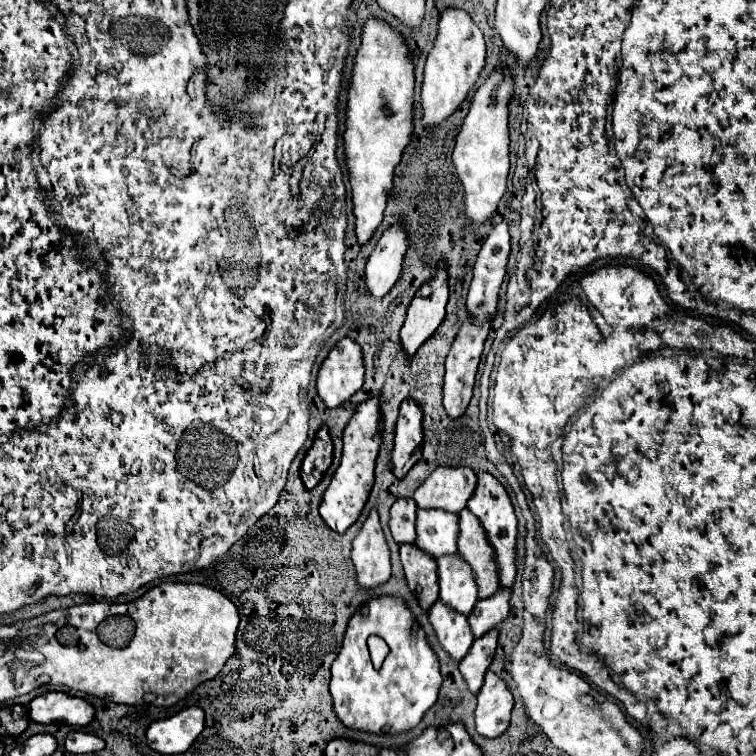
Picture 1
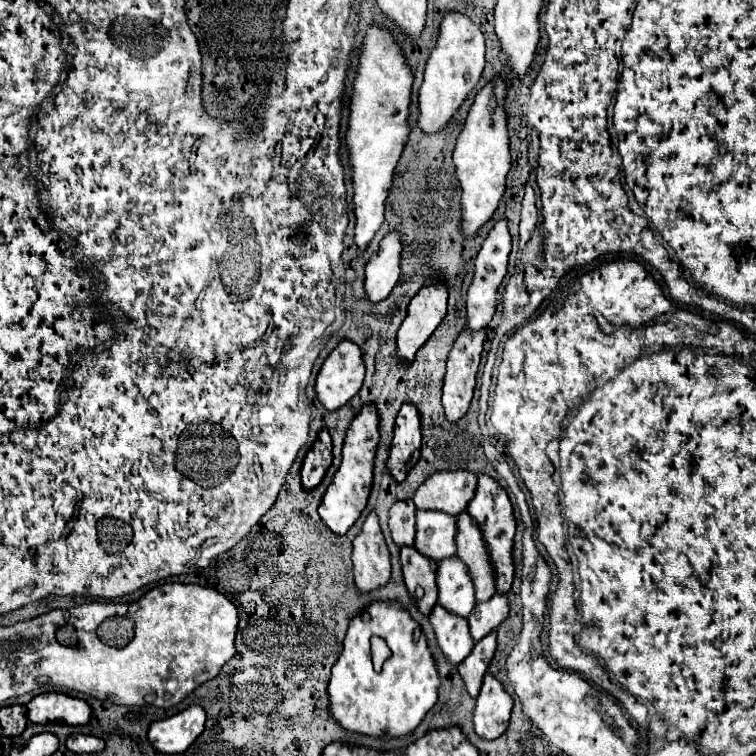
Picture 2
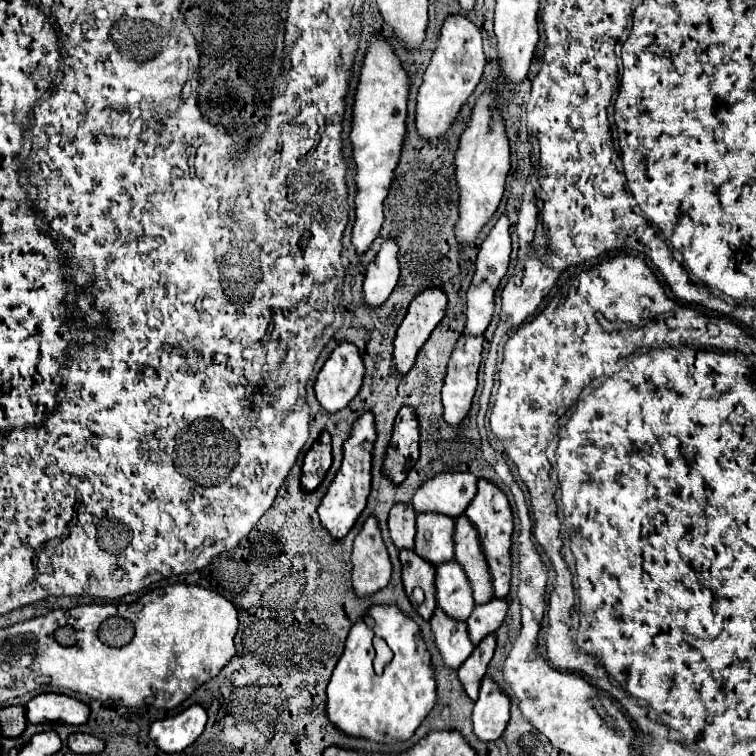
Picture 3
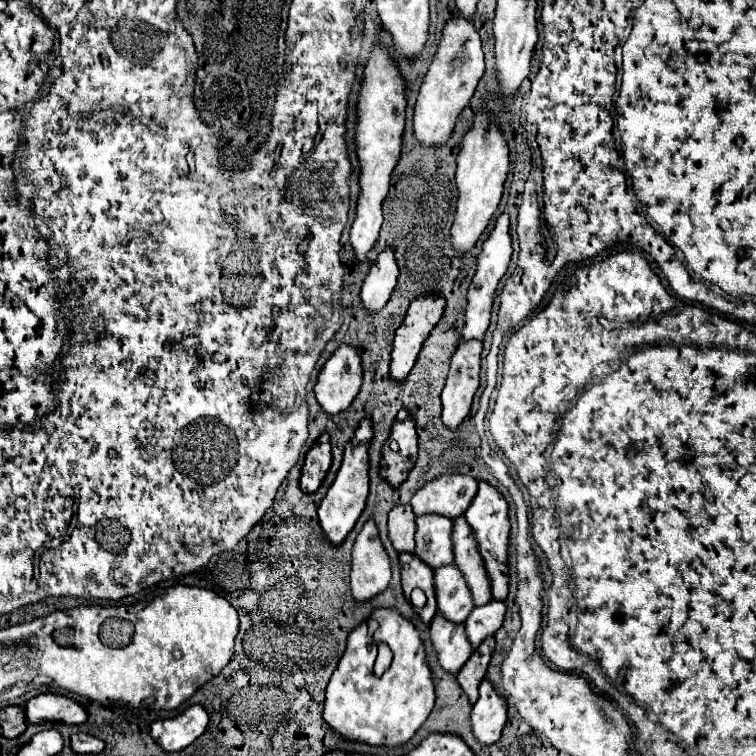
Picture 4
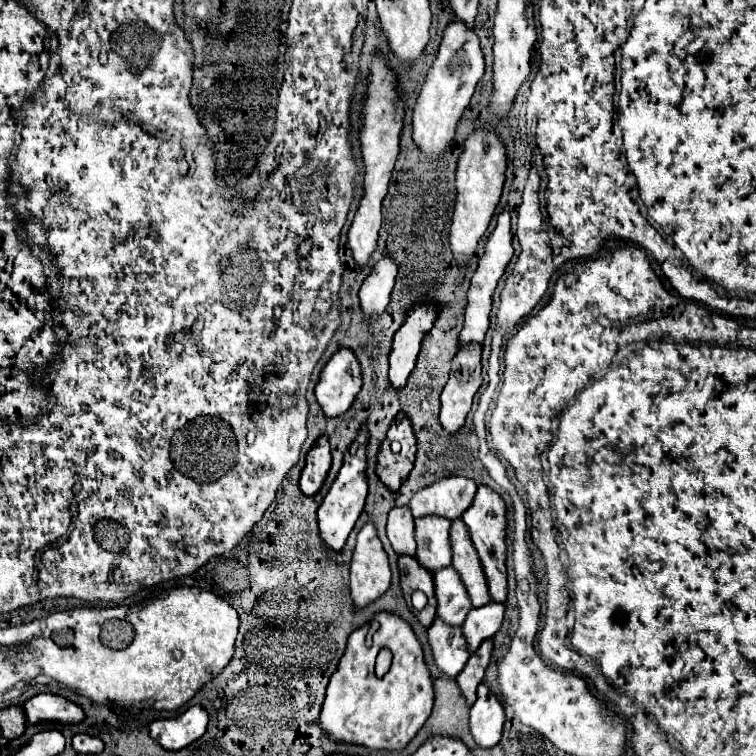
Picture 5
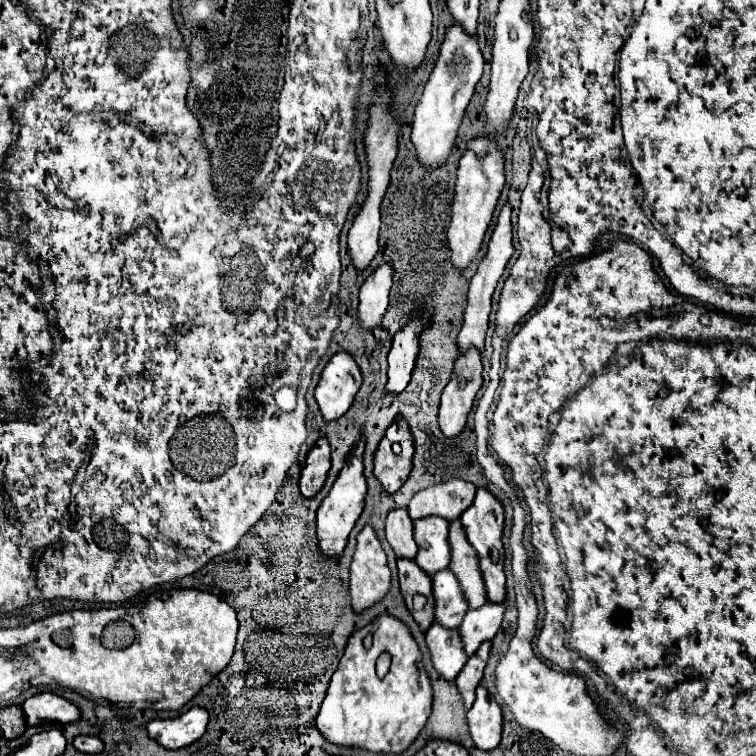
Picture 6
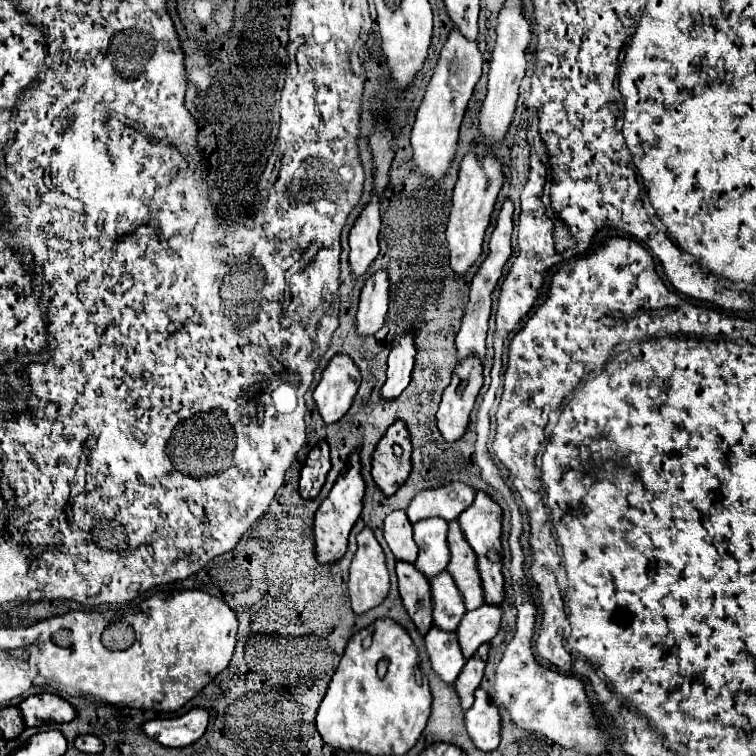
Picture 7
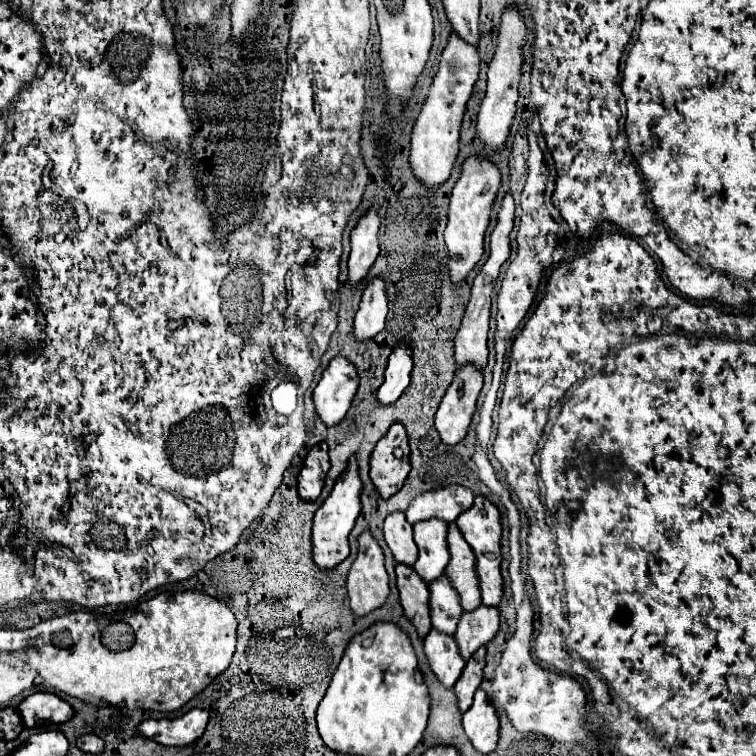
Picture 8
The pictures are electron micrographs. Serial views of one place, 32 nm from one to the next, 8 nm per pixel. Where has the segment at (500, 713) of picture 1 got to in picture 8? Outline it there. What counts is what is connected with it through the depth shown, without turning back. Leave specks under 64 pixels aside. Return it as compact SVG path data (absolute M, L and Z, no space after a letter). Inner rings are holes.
M478 690L474 694L474 704L464 714L462 724L464 724L466 736L470 738L472 746L478 752L490 754L490 752L496 750L496 742L498 742L498 716L496 716L494 706L488 702L484 690Z

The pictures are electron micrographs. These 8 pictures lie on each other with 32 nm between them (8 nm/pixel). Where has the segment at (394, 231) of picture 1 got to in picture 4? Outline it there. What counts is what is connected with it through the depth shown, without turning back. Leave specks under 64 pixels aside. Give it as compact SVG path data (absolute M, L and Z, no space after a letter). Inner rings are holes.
M386 248L376 260L376 264L372 264L368 276L364 278L360 292L362 306L368 312L380 312L384 304L390 300L390 294L396 286L396 278L398 278L398 266L394 260L394 252L392 248Z

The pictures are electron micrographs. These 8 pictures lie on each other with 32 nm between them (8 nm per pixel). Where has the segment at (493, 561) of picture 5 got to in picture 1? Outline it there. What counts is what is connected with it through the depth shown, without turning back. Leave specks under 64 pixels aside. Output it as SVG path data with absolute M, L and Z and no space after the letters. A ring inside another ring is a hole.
M478 472L478 486L474 496L468 500L468 510L480 520L482 528L486 530L488 542L494 550L494 560L498 564L500 574L500 588L512 588L514 576L516 576L516 564L514 564L514 552L516 552L516 526L518 520L514 516L514 508L510 502L510 496L506 494L504 486L488 472Z

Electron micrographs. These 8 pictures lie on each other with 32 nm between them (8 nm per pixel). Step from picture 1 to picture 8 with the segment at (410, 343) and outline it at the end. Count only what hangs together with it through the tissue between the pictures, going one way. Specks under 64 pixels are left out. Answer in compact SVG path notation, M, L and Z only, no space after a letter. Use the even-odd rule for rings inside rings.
M400 344L400 348L396 348L396 352L392 352L392 356L388 358L388 366L386 366L386 378L384 384L380 386L376 398L380 404L392 404L396 402L402 392L406 390L406 386L410 384L410 370L412 370L412 352L406 344Z

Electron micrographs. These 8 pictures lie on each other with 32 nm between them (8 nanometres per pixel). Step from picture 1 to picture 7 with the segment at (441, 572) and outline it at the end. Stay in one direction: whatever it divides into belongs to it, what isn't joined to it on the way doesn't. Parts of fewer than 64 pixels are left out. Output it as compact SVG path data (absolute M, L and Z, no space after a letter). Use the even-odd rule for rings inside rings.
M442 572L440 576L436 576L436 580L430 580L430 590L434 626L444 632L454 632L466 608L464 602L460 600L456 584L452 584L452 576L448 576L448 572Z

